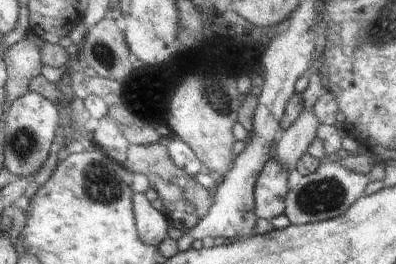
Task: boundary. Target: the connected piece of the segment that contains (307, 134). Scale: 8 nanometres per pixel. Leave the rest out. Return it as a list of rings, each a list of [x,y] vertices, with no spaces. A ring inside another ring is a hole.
[[[312,110],[303,111],[283,134],[279,134],[273,156],[289,174],[296,170],[297,161],[307,153],[309,144],[316,137],[318,124]]]

